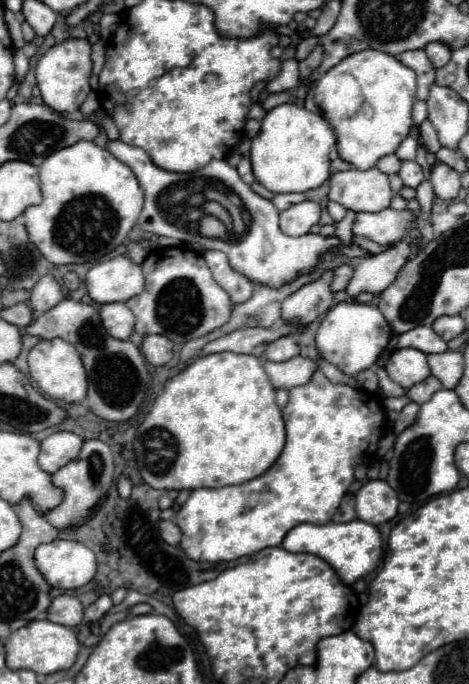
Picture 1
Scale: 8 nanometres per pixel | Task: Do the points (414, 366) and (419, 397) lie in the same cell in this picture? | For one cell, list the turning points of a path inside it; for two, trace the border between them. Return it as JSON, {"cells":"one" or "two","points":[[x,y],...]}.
{"cells":"two","points":[[408,390],[411,387],[414,387],[417,383],[422,383],[425,379],[428,379],[432,374]]}

